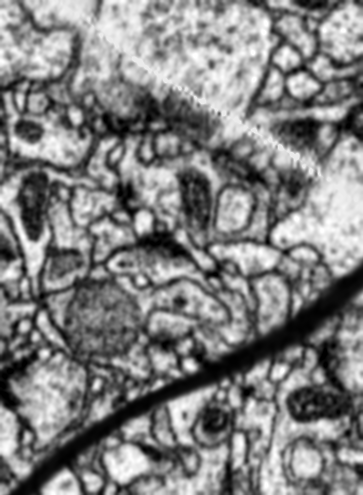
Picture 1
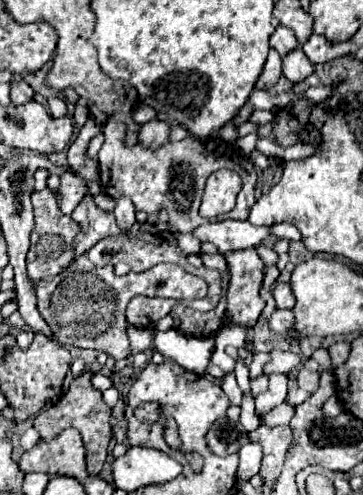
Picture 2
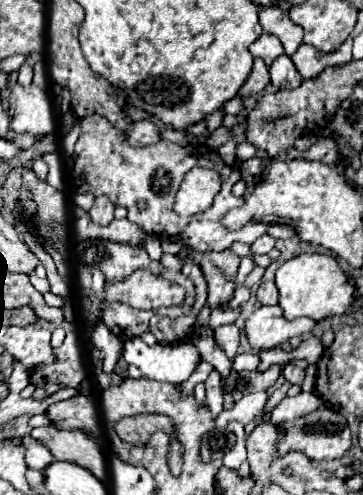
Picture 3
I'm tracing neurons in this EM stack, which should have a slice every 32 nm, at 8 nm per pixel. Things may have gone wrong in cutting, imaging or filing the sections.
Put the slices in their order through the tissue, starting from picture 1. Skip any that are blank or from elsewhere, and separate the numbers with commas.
1, 2, 3

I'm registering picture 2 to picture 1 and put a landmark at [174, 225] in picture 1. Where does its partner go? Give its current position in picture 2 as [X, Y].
[156, 211]

